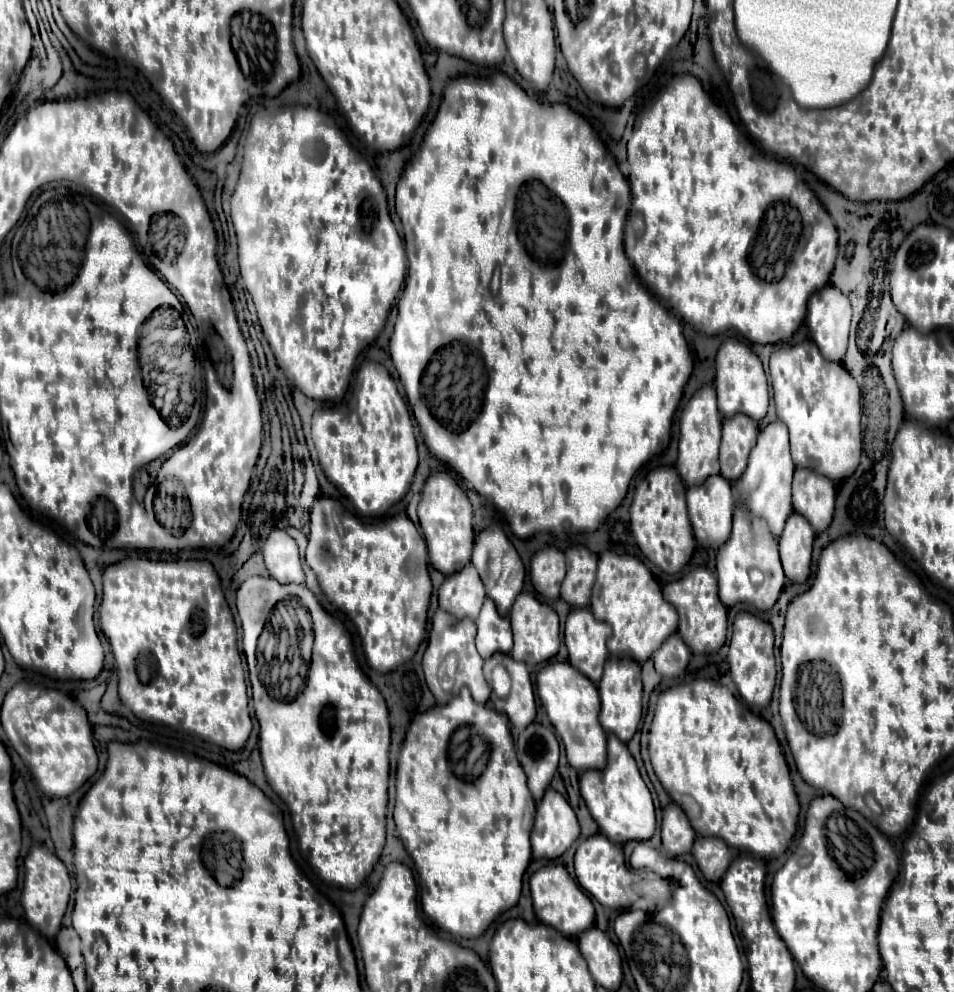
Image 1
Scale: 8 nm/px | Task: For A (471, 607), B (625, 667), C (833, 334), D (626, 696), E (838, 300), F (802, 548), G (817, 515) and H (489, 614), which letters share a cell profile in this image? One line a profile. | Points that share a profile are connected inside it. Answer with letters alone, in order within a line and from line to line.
A
B D
C E
F
G
H

